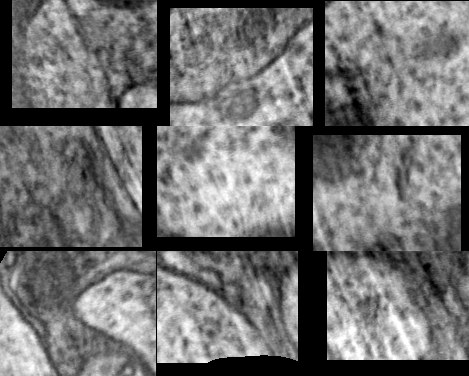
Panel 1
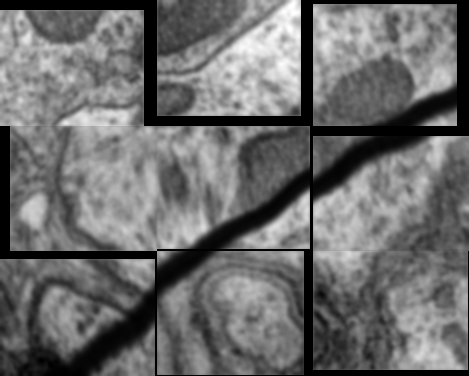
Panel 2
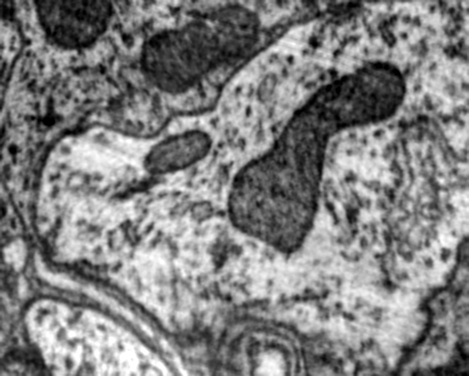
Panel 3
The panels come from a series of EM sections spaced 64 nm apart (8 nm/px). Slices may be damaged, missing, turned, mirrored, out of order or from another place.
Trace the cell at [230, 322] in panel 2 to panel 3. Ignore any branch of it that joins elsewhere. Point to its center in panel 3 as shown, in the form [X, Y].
[270, 365]

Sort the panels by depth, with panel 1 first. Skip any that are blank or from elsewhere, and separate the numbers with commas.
1, 2, 3

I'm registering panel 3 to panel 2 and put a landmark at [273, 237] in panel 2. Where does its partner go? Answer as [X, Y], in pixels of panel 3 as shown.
[289, 289]

